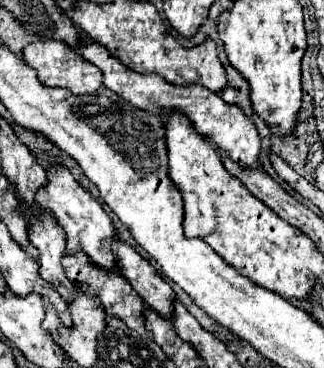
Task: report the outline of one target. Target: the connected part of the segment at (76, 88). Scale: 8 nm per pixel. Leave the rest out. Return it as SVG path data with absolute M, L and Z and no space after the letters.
M39 40L33 44L27 44L23 48L23 58L29 66L37 70L37 78L41 84L47 86L59 86L67 88L73 94L93 94L97 88L103 84L103 74L97 66L91 66L81 58L77 50L73 50L67 42L63 40Z

